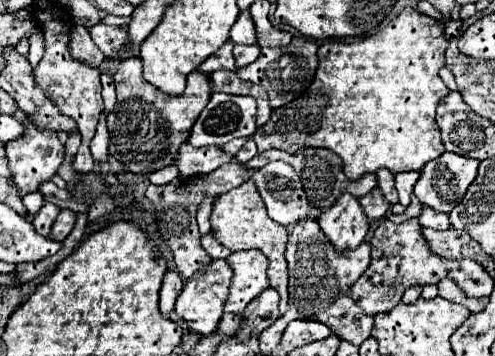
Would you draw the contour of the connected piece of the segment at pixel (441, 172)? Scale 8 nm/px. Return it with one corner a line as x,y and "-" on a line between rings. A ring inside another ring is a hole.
443,153
423,167
415,185
415,195
423,205
441,213
449,213
473,183
477,167
477,159

